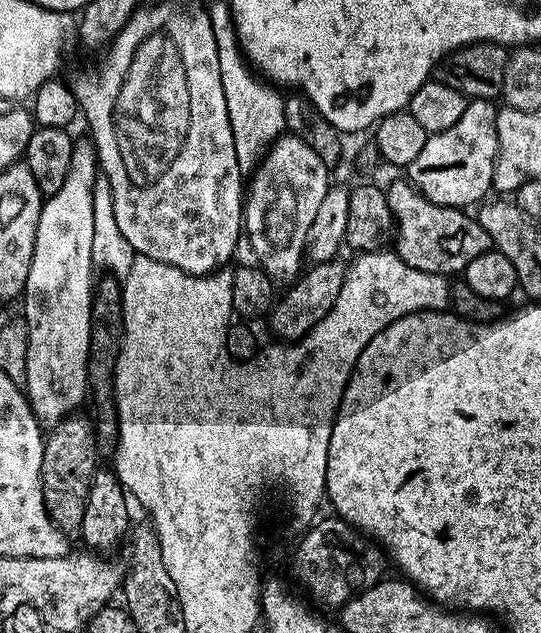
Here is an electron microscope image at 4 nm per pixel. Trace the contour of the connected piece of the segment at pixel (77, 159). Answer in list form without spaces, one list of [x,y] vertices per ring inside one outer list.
[[[77,139],[70,154],[70,170],[66,170],[66,182],[58,194],[47,197],[41,203],[38,218],[38,234],[34,238],[34,258],[30,262],[30,278],[26,278],[22,305],[23,323],[28,329],[28,349],[24,355],[22,384],[26,389],[32,413],[44,426],[55,426],[73,415],[86,400],[88,386],[88,351],[90,350],[90,314],[94,295],[94,267],[91,251],[94,243],[94,190],[98,175],[96,146],[91,139]]]

